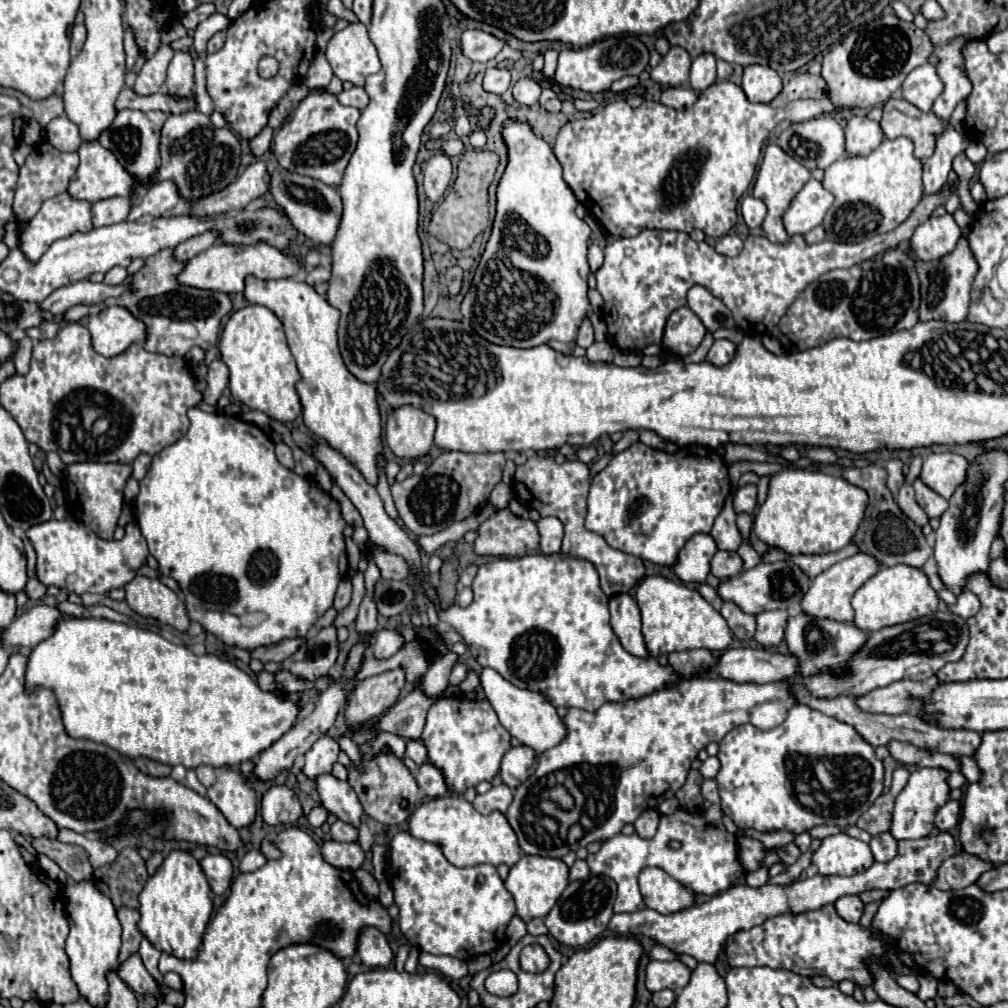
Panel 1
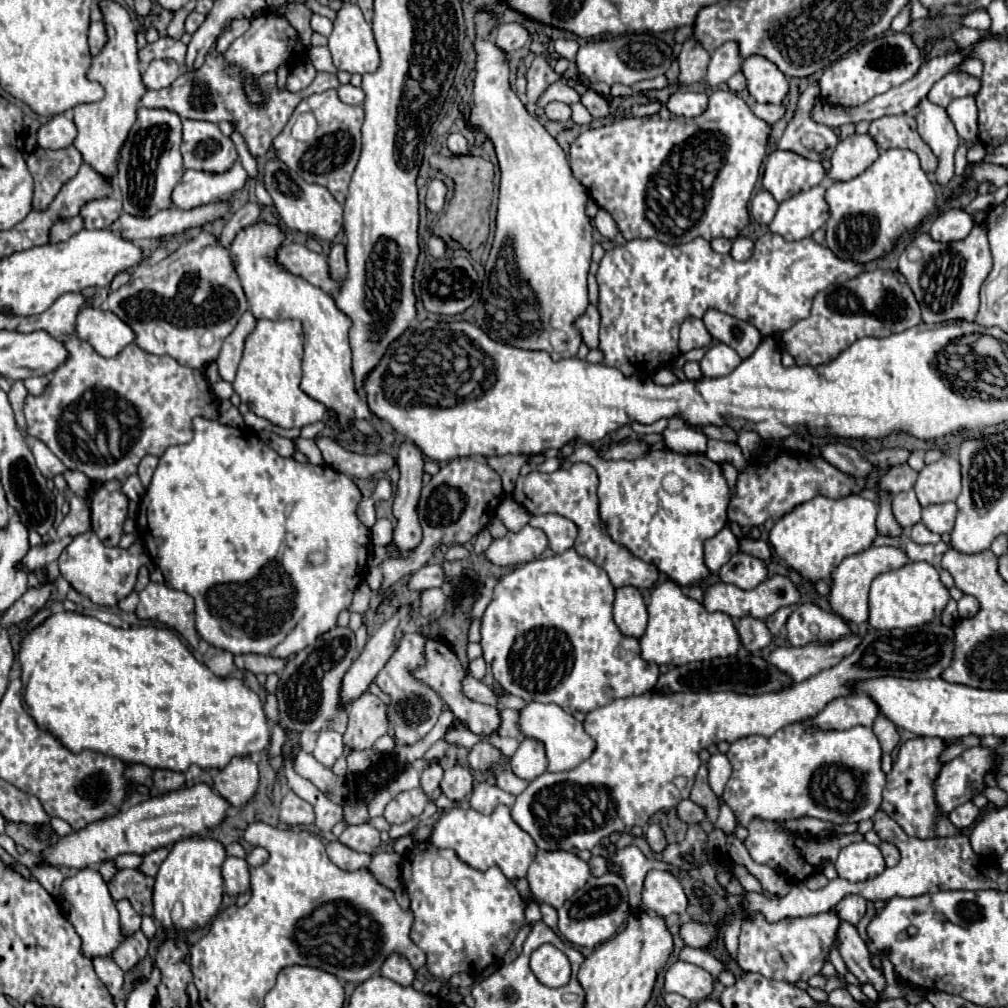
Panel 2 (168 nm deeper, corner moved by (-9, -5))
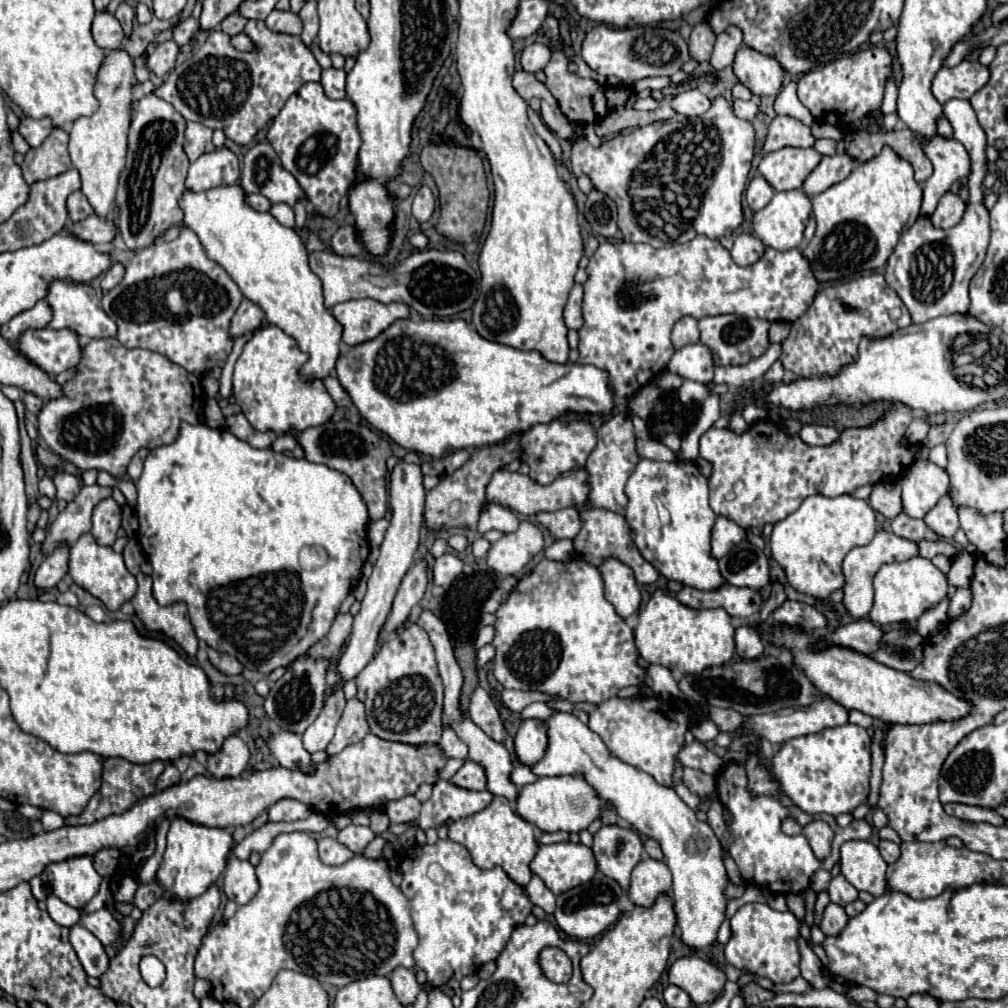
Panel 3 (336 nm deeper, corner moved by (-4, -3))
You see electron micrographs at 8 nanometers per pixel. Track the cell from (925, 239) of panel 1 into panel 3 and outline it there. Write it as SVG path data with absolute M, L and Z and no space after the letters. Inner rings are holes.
M945 193L939 199L939 205L929 219L937 229L949 229L963 219L963 213L965 213L965 203L957 195Z

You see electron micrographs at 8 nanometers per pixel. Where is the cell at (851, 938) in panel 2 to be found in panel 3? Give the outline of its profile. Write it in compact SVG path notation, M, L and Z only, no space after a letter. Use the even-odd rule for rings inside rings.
M829 903L829 907L823 913L823 923L821 923L821 931L825 935L839 935L845 929L845 923L849 921L847 913L843 911L843 907Z

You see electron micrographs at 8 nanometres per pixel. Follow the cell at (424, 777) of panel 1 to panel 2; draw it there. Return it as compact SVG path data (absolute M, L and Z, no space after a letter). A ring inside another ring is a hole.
M454 765L454 767L450 767L450 769L444 771L444 779L440 783L440 789L442 789L442 793L448 799L464 801L472 793L474 783L476 783L474 773L468 767Z

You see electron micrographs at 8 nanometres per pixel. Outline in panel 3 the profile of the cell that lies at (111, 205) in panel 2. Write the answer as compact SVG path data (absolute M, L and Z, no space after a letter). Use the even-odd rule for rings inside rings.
M75 191L75 193L69 195L67 209L69 209L69 219L73 223L77 223L77 221L81 221L81 219L85 219L85 217L89 217L89 215L95 213L93 207L89 205L89 201L85 199L85 195L81 191Z

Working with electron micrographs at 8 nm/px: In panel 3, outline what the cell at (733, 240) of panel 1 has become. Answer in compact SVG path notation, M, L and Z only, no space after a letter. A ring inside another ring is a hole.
M741 233L735 239L735 245L731 249L731 257L737 265L751 265L755 263L759 257L763 255L763 243L749 235L749 233Z

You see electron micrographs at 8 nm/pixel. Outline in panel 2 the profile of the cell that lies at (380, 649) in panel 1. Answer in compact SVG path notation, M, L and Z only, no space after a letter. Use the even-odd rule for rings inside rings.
M404 633L396 653L386 663L386 667L376 675L376 685L390 697L386 705L386 715L390 725L394 727L396 745L414 745L436 725L440 713L444 711L442 697L424 681L416 679L412 671L424 665L424 645L426 637L422 633Z

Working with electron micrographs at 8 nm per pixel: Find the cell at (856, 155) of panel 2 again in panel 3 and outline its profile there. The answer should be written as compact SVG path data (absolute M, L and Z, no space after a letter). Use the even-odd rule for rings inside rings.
M845 151L843 153L835 153L833 157L823 157L821 163L805 179L805 183L803 183L801 189L807 195L813 197L813 195L829 189L831 185L839 183L841 179L849 177L855 165L857 165L857 161L851 155L847 155Z

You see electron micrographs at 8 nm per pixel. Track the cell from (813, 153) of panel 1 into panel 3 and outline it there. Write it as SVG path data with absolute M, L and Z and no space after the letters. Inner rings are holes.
M783 115L771 121L763 151L771 153L781 147L811 147L813 143L815 143L815 137L811 133L811 127L803 125L795 117Z

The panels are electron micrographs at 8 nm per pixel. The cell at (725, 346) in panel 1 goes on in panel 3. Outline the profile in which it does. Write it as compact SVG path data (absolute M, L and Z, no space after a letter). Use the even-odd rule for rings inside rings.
M703 343L681 347L673 353L671 361L667 363L667 371L677 373L683 379L707 383L715 375L713 351L709 351L709 347L705 347Z

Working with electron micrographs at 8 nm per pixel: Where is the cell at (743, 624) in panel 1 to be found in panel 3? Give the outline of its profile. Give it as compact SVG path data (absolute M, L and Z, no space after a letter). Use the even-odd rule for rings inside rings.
M741 625L735 629L735 643L737 643L737 653L743 659L755 659L763 653L763 641L753 625Z

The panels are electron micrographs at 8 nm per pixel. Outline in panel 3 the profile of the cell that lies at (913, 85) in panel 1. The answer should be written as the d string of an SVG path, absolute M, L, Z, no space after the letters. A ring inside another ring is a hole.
M965 61L957 67L943 67L933 79L933 95L939 103L949 99L969 99L989 79L989 69L979 61Z

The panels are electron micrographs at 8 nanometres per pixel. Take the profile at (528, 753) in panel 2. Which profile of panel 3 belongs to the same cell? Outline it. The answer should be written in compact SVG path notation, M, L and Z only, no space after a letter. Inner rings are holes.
M527 719L521 723L515 735L515 757L519 763L533 767L543 759L547 749L547 727L539 719Z

